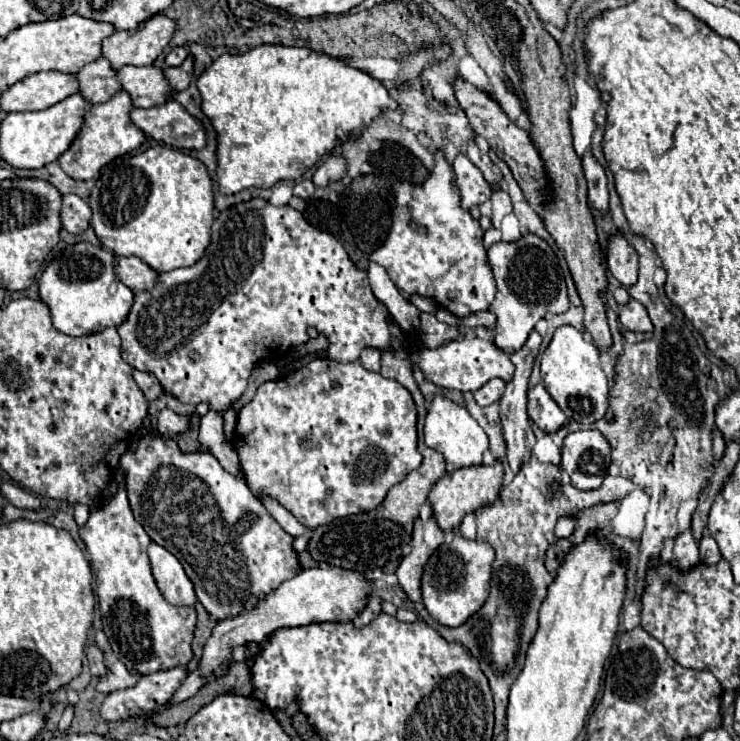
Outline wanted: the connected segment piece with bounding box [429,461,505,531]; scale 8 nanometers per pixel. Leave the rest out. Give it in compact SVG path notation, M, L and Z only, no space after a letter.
M495 461L493 465L475 465L475 467L463 467L463 469L455 469L453 473L445 473L429 491L429 501L433 507L433 515L437 517L437 523L441 525L443 531L451 531L453 527L457 527L461 523L461 519L495 501L497 493L501 489L501 479L503 479L503 463Z

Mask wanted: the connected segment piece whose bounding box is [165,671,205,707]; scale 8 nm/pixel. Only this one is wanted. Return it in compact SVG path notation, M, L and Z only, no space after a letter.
M193 671L191 675L187 675L187 679L181 683L181 687L175 691L175 695L171 697L171 701L169 701L165 707L179 705L181 701L193 697L193 695L195 695L203 685L205 685L205 681L201 681L201 677L197 677L197 671Z

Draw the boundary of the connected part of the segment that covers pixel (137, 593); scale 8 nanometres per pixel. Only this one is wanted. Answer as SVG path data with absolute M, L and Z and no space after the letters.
M115 473L115 481L119 483L119 491L109 499L109 503L91 511L87 523L79 529L79 535L95 571L103 631L111 649L121 657L121 661L125 661L125 665L149 675L159 669L189 663L193 657L191 641L197 617L193 607L175 607L159 593L147 557L151 539L129 509L123 475Z

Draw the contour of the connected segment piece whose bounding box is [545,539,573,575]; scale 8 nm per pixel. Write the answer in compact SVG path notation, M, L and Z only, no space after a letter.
M559 539L557 543L553 543L553 545L549 547L545 565L547 565L547 569L549 569L551 575L557 575L563 559L565 559L565 555L571 551L571 547L573 547L573 543L571 543L569 539Z

